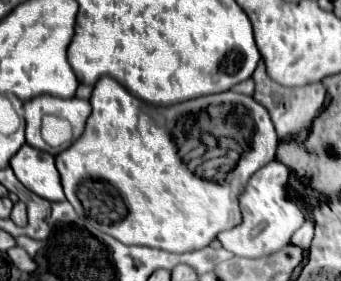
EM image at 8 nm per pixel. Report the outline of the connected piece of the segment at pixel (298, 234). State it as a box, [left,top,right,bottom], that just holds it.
[291,221,313,251]

